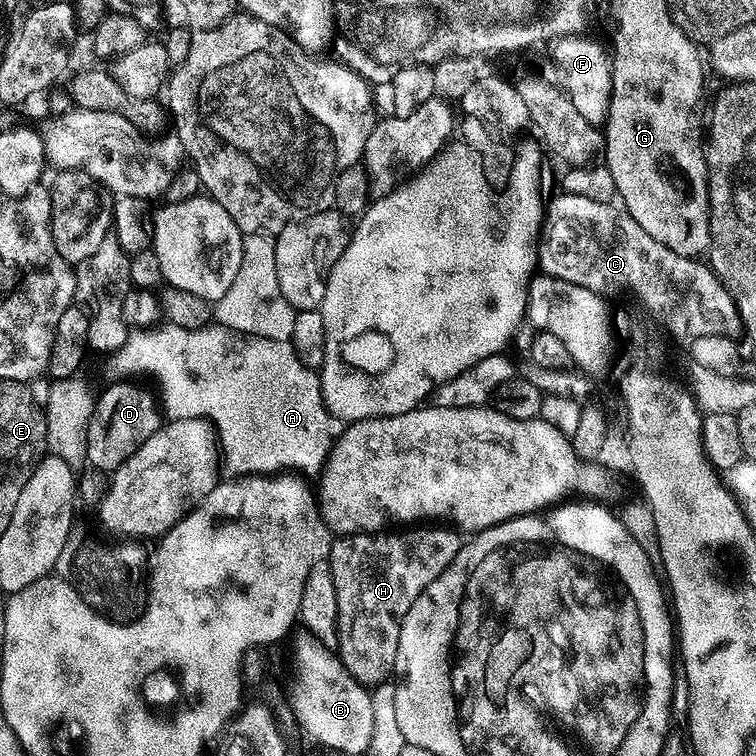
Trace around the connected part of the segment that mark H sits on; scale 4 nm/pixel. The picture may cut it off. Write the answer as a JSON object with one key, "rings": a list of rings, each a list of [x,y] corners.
{"rings":[[[408,526],[403,530],[337,535],[335,539],[332,549],[326,553],[326,559],[330,574],[334,574],[334,594],[338,598],[338,659],[359,684],[375,686],[395,673],[402,622],[426,586],[430,586],[430,582],[434,582],[434,578],[438,578],[438,574],[442,574],[450,562],[454,562],[462,536],[452,526]]]}

